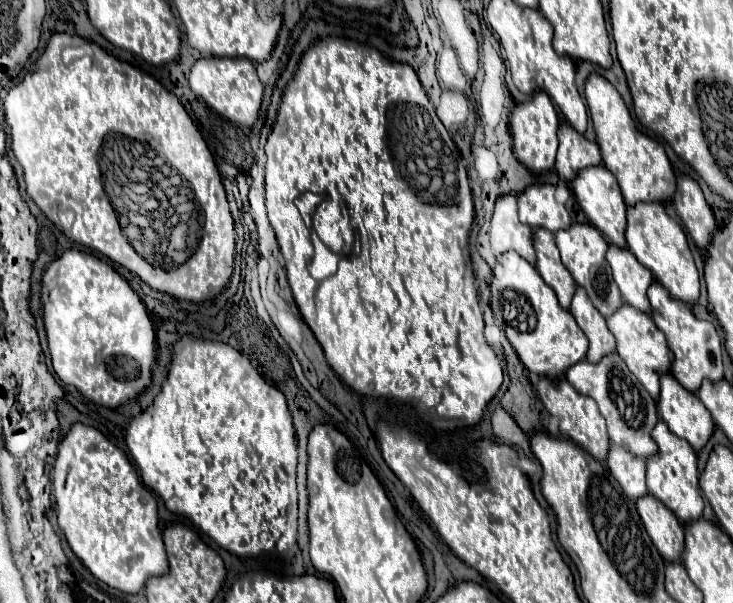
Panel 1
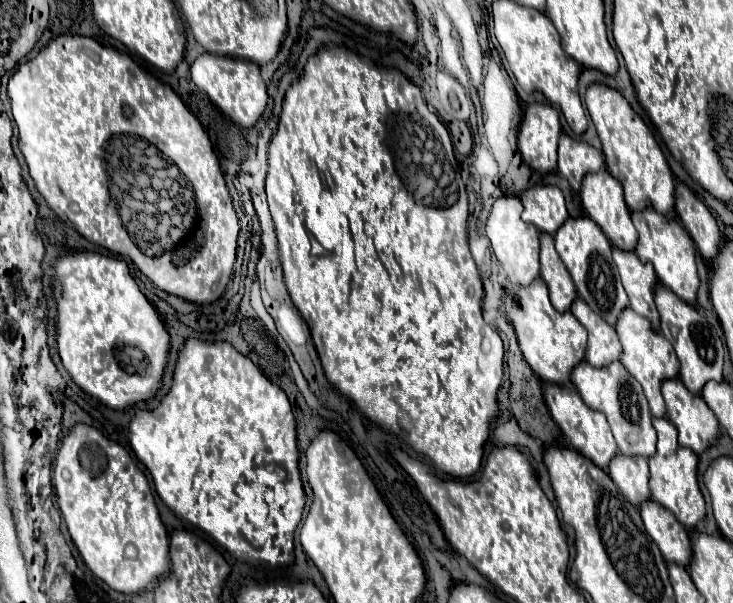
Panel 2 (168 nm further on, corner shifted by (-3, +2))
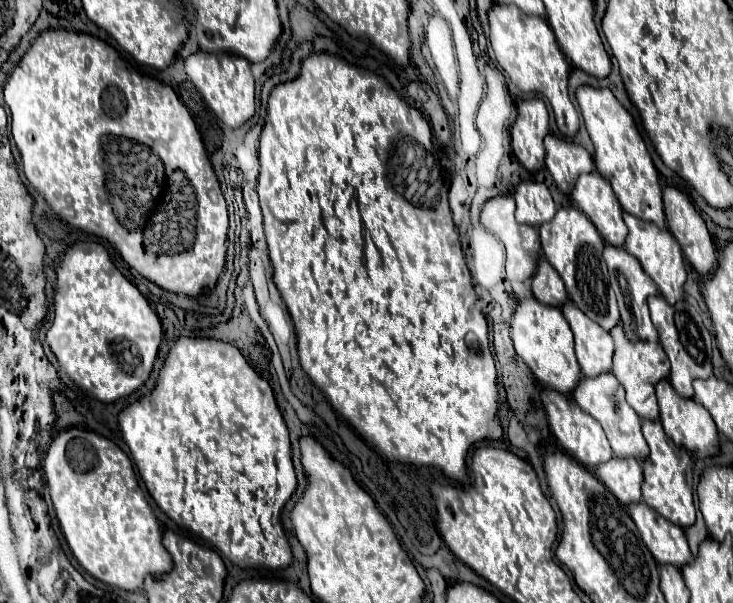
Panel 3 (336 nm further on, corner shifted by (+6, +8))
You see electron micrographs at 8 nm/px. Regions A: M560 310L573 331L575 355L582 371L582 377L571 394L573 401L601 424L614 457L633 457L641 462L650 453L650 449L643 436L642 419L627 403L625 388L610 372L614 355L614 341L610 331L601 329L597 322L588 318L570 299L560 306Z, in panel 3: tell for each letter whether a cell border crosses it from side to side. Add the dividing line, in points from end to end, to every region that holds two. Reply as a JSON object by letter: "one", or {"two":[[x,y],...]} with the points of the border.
{"A":{"two":[[609,372],[593,376],[582,375]]}}

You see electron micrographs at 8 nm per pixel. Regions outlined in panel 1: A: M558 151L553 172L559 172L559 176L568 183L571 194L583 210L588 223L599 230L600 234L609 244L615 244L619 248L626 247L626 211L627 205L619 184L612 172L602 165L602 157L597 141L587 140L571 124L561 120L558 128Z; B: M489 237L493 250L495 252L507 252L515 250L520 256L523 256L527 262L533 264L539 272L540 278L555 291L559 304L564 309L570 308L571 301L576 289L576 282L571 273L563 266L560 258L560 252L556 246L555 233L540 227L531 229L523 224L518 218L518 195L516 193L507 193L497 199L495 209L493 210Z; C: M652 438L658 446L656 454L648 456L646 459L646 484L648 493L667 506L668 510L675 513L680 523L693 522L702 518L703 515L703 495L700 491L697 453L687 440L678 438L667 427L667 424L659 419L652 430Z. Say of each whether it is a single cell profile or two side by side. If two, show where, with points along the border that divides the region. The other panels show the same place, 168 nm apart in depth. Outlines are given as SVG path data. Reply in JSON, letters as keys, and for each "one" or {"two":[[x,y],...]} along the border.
{"A":{"two":[[601,165],[591,165],[582,169],[568,183]]},"B":{"two":[[533,229],[531,241],[535,253],[534,265]]},"C":"one"}

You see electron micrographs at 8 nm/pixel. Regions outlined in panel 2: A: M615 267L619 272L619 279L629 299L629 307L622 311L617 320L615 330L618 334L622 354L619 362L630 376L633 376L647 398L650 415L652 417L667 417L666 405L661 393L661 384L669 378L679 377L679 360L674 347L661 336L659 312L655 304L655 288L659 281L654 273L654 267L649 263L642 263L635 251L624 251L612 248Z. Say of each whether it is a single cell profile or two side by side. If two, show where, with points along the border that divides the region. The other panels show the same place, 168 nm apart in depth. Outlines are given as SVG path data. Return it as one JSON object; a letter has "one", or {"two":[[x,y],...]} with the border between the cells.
{"A":{"two":[[629,307],[644,319],[658,332]]}}

